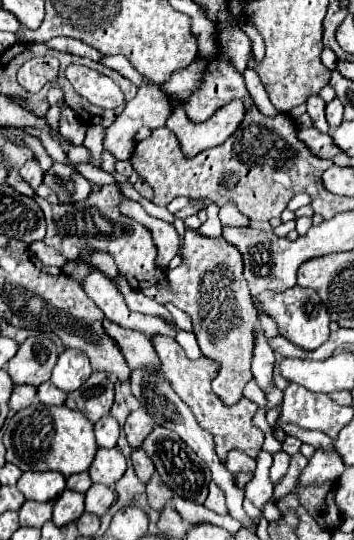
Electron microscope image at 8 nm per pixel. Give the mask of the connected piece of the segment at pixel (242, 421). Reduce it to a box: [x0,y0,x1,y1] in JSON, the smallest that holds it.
[151,334,263,460]

